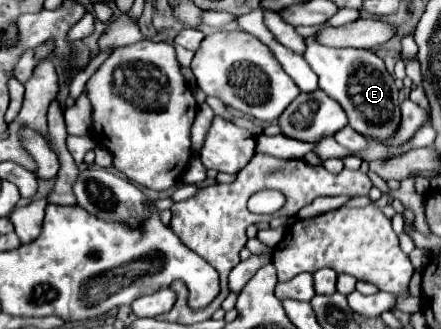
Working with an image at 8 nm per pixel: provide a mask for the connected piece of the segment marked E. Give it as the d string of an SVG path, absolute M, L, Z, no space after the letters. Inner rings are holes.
M317 35L305 37L305 53L303 59L319 77L319 87L339 101L349 117L349 125L373 139L387 139L395 133L401 113L399 113L399 89L395 79L387 73L385 63L369 49L353 49L353 47L327 47L317 41Z

